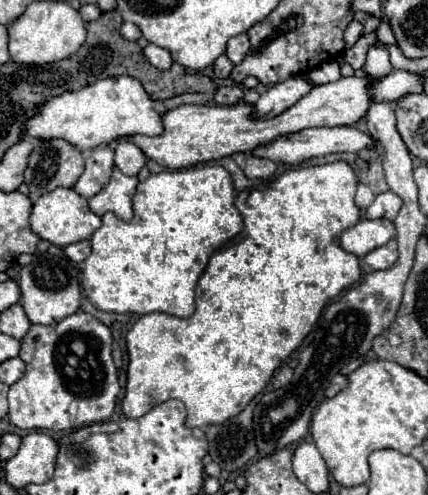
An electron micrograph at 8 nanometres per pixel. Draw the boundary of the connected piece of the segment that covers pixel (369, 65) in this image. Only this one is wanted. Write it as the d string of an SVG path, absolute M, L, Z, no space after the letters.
M376 42L368 48L366 54L366 62L362 66L362 70L366 72L368 78L372 80L380 80L384 76L388 76L392 72L392 64L390 64L390 52L388 52L388 44Z

